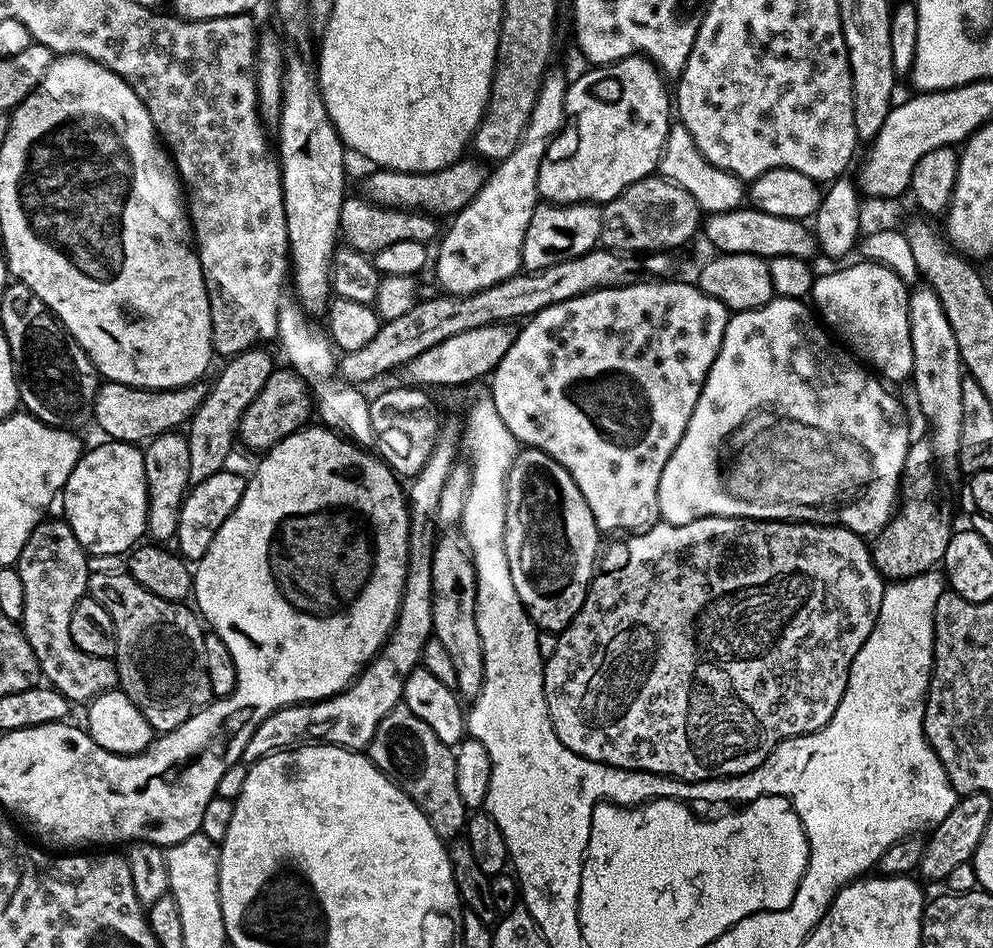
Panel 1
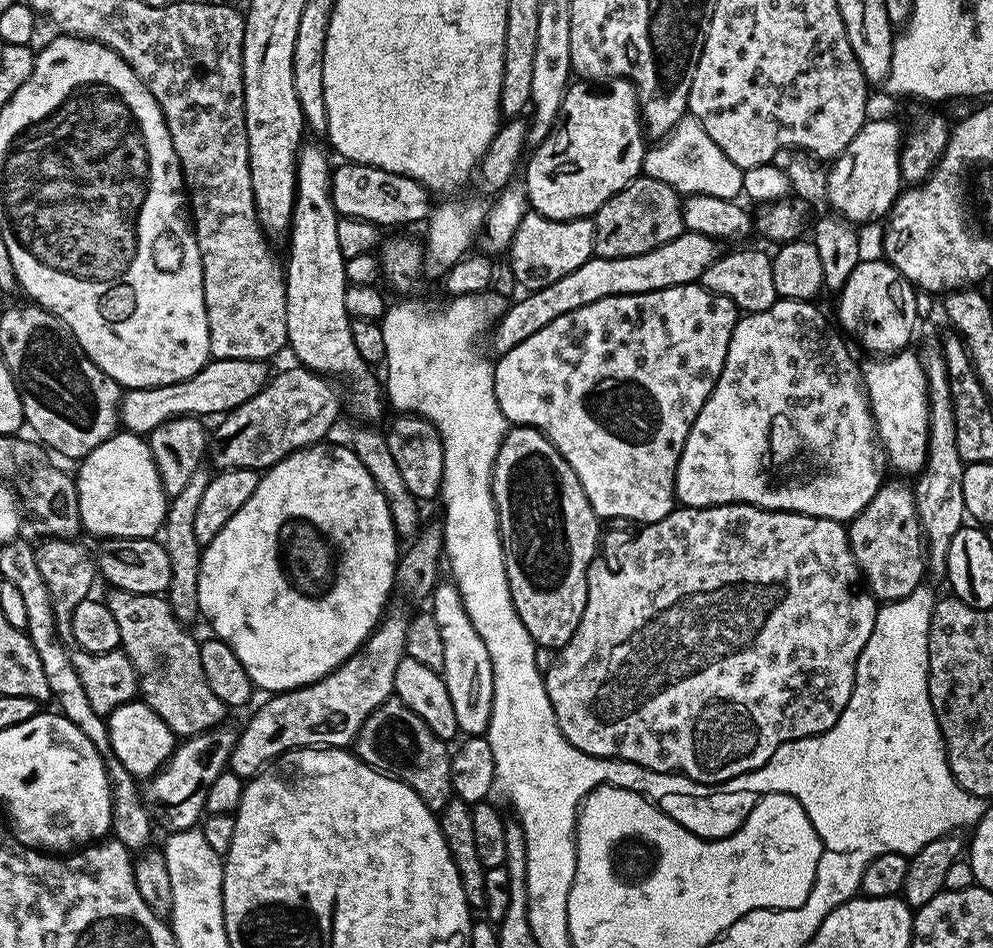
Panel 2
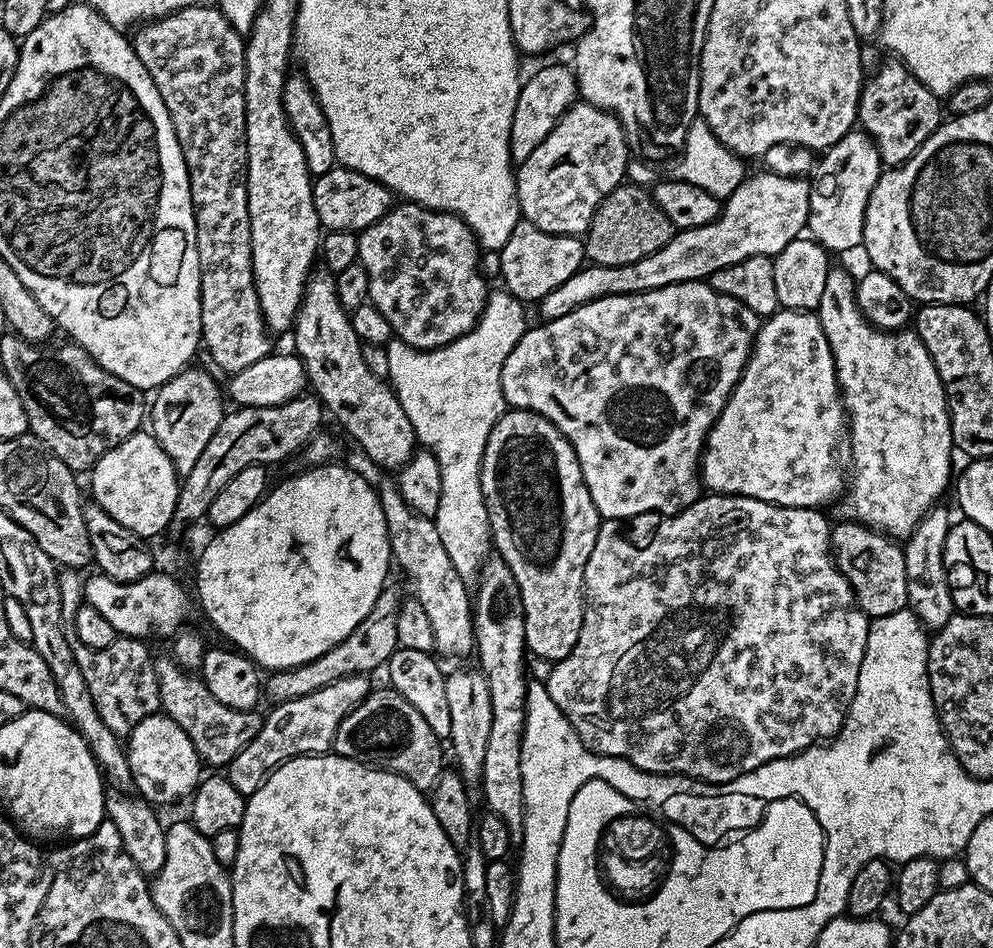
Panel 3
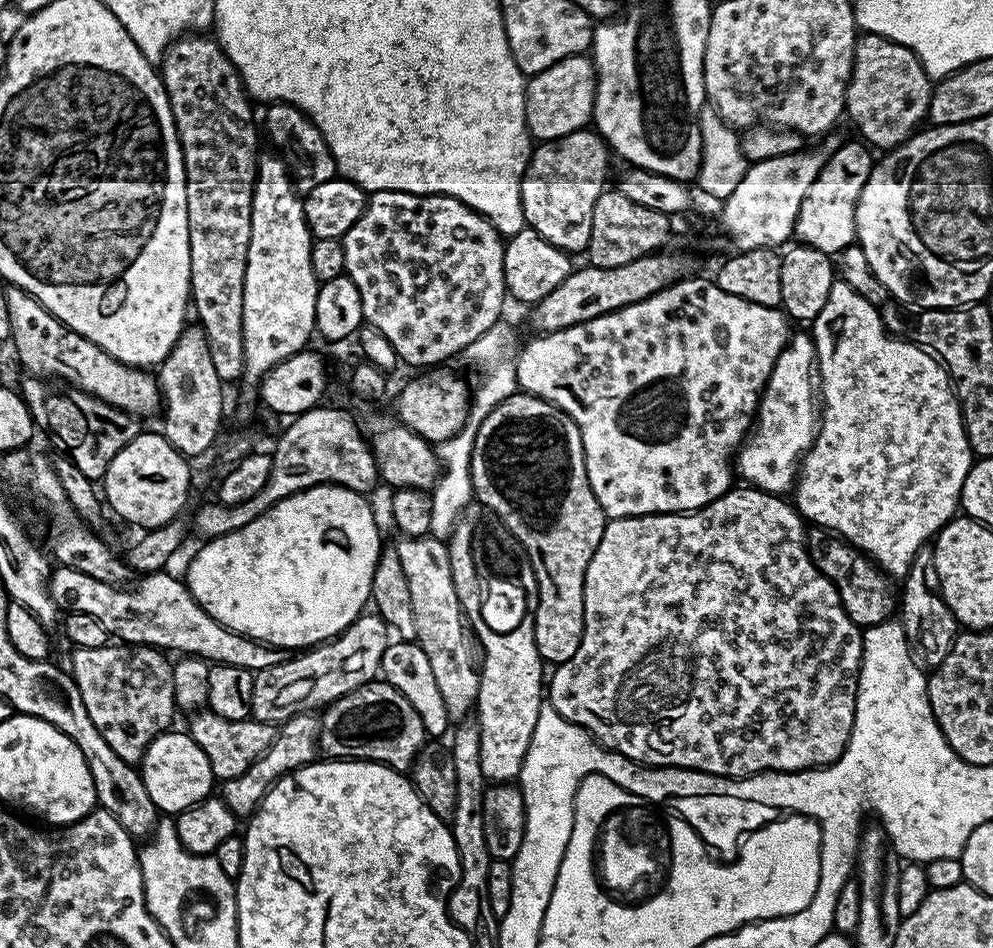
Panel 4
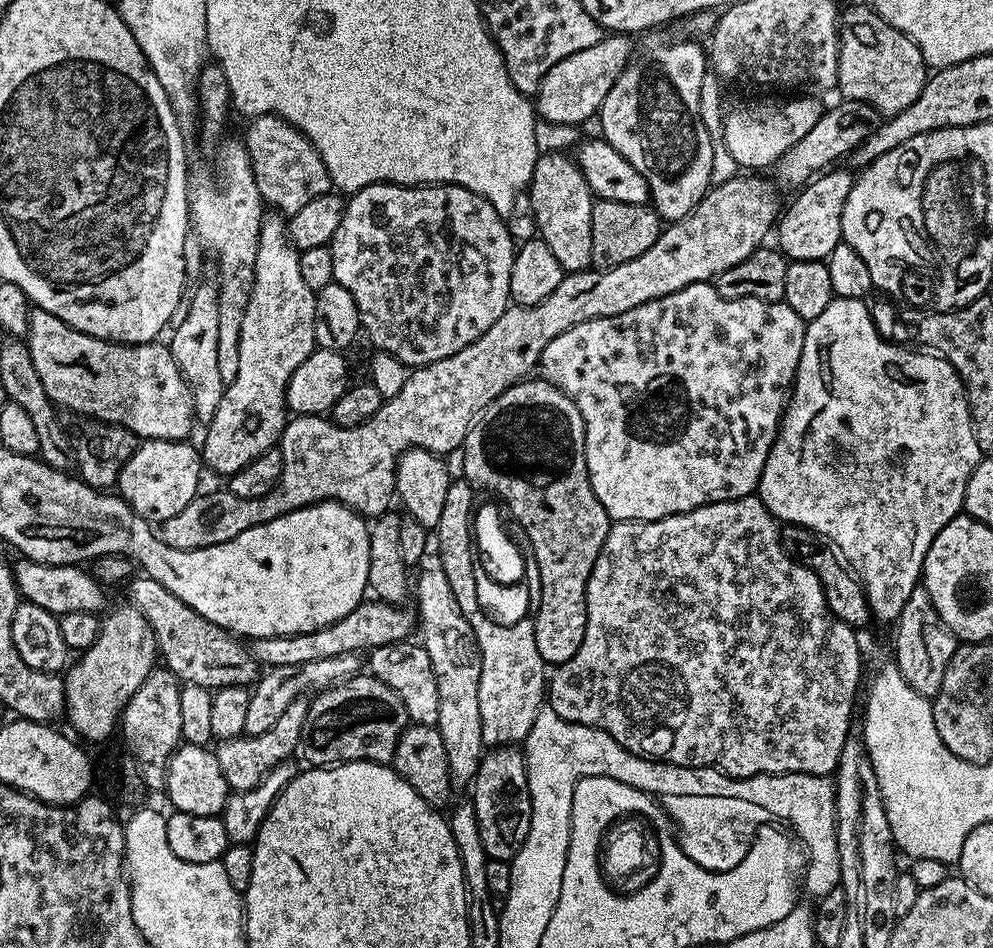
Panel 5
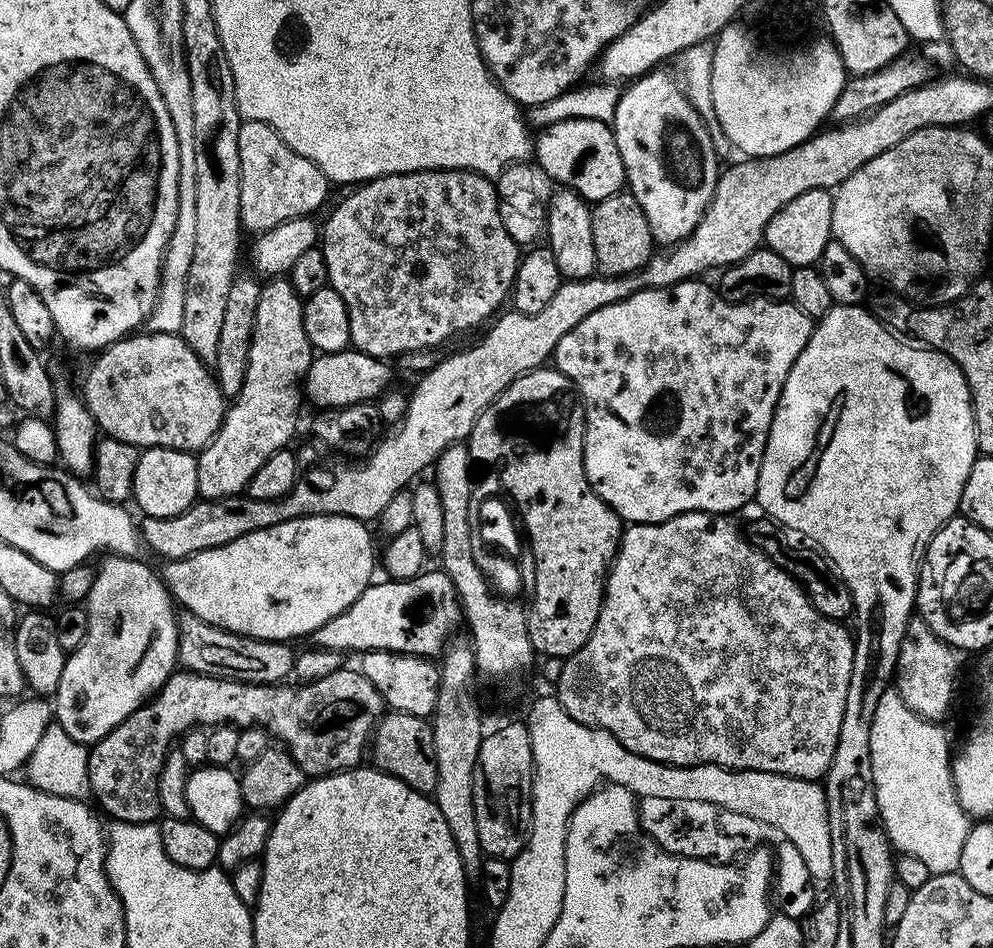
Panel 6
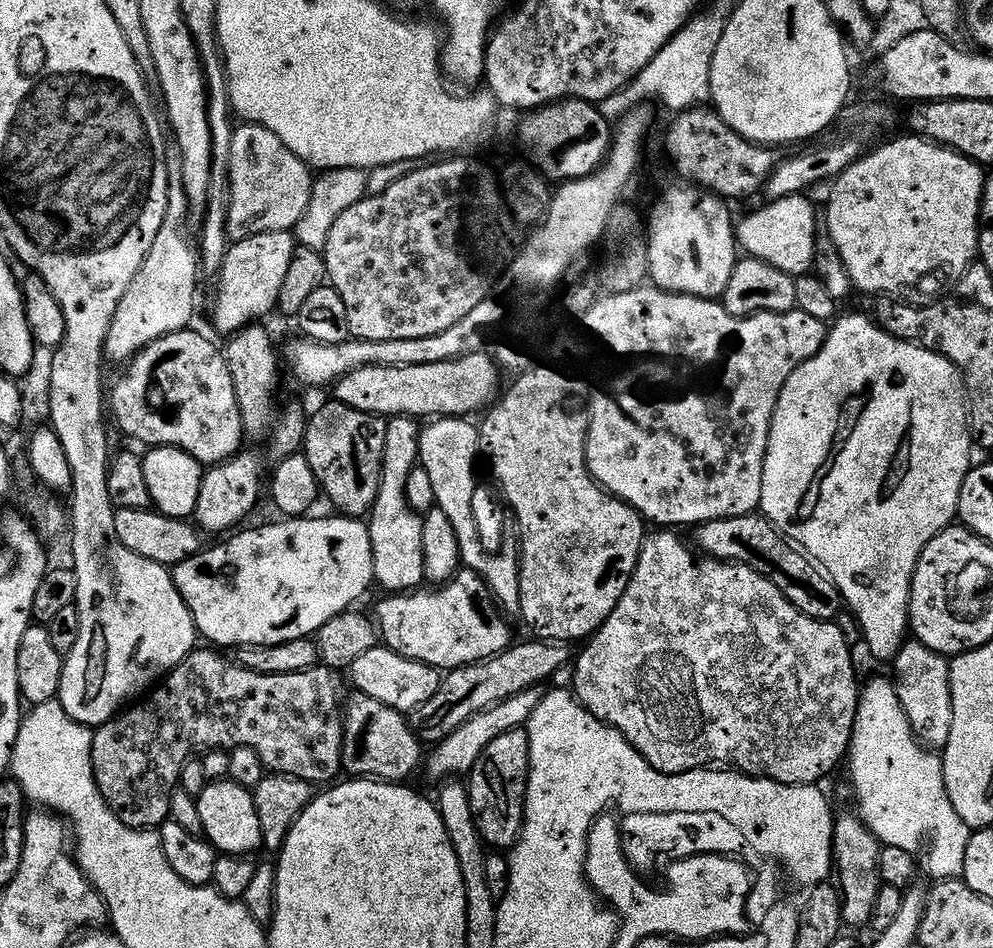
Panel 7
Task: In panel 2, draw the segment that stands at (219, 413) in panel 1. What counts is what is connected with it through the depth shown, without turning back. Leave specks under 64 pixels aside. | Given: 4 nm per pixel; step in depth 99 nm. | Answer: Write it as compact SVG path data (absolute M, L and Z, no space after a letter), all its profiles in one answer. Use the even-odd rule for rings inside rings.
M202 466L194 470L194 478L168 501L168 512L164 515L162 529L162 543L166 554L170 554L170 586L166 593L168 604L174 614L185 626L191 625L192 619L200 616L200 603L198 602L198 574L200 573L200 553L202 546L198 538L194 538L194 517L198 511L198 502L205 492L206 486L212 481L213 473L207 472Z

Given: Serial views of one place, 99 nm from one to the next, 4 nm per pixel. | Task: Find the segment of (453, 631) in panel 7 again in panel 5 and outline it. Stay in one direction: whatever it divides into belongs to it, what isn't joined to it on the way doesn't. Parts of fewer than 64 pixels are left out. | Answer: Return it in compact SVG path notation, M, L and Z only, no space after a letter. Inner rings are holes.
M372 598L361 602L354 610L350 610L350 614L335 620L333 624L309 632L295 632L292 636L257 636L251 641L250 647L252 657L268 668L300 668L306 662L338 658L338 654L347 652L363 653L378 646L407 641L417 624L417 617L411 607L385 604L382 600Z

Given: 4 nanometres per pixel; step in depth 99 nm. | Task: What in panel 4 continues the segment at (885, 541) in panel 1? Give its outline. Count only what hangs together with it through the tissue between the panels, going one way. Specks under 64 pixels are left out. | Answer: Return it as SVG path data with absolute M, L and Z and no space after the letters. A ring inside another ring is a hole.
M819 526L807 529L806 543L808 556L814 562L814 566L822 575L830 578L830 582L842 598L846 614L860 629L878 626L883 620L893 619L898 608L897 589L892 589L893 581L859 548L849 544L843 536Z

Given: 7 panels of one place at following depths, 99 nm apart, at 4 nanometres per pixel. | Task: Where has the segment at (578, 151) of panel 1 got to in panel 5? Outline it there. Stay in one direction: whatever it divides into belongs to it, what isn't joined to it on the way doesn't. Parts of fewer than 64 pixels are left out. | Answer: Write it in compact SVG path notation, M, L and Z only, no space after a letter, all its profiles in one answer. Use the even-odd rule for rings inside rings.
M548 152L537 159L532 175L532 183L526 189L526 200L532 203L532 216L536 219L539 239L550 246L554 258L564 268L565 273L587 272L592 268L590 254L590 214L594 197L582 170L571 155Z

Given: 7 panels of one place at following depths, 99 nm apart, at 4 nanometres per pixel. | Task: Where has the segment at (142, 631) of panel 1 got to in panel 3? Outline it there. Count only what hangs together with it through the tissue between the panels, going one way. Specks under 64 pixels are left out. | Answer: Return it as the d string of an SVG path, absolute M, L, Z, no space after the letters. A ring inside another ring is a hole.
M171 658L156 660L156 673L160 679L160 706L163 715L170 717L182 730L186 730L186 738L194 742L194 750L205 765L213 764L213 769L220 770L228 765L242 750L248 746L254 734L262 728L264 716L259 711L243 712L230 710L230 706L222 706L210 690L206 690L203 680L199 675L185 670Z

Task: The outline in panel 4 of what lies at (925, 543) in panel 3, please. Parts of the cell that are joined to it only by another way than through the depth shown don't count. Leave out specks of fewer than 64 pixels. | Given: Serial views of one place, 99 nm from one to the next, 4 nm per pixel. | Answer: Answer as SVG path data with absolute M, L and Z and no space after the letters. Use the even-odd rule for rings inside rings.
M925 546L918 550L910 570L902 578L904 592L898 596L898 619L904 625L908 648L916 665L925 670L942 666L946 654L950 654L950 646L958 635L958 625L950 606L940 596L940 583L938 582L938 566L934 566L932 548Z

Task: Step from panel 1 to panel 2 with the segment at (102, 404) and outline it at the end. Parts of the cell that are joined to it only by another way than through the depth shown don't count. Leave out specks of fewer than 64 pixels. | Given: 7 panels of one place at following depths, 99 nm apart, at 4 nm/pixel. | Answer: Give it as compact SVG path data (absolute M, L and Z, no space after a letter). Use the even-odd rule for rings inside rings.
M209 359L204 368L189 380L153 388L129 388L120 398L120 423L135 436L147 437L158 426L162 426L162 422L177 420L180 416L209 418L227 414L242 406L242 402L254 398L254 394L264 388L270 379L268 367L262 360Z

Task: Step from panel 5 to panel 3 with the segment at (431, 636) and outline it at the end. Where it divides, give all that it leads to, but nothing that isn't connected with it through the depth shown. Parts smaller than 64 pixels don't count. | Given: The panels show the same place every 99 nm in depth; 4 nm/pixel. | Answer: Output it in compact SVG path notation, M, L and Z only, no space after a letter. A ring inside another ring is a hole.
M388 478L381 484L377 483L375 490L386 518L395 567L400 567L416 583L414 599L430 618L430 627L434 629L435 651L441 657L473 655L470 629L474 624L474 604L470 596L468 600L469 585L458 574L458 570L454 570L454 562L450 562L450 554L446 554L446 546L438 534L435 519L420 516L410 506L406 506L406 498L402 498L395 479Z

